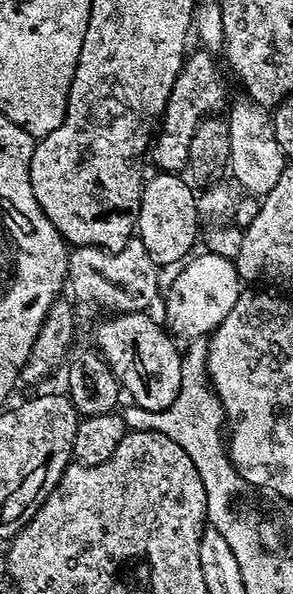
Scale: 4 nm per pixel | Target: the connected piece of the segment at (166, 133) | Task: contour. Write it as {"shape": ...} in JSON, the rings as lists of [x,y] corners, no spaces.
{"shape":[[[205,51],[187,54],[178,79],[170,91],[170,99],[166,103],[164,116],[159,122],[158,132],[150,149],[150,158],[152,157],[157,170],[179,174],[188,164],[190,139],[198,123],[206,117],[219,114],[225,108],[224,81],[220,78],[220,69],[216,66],[216,61],[217,58],[213,54]]]}

